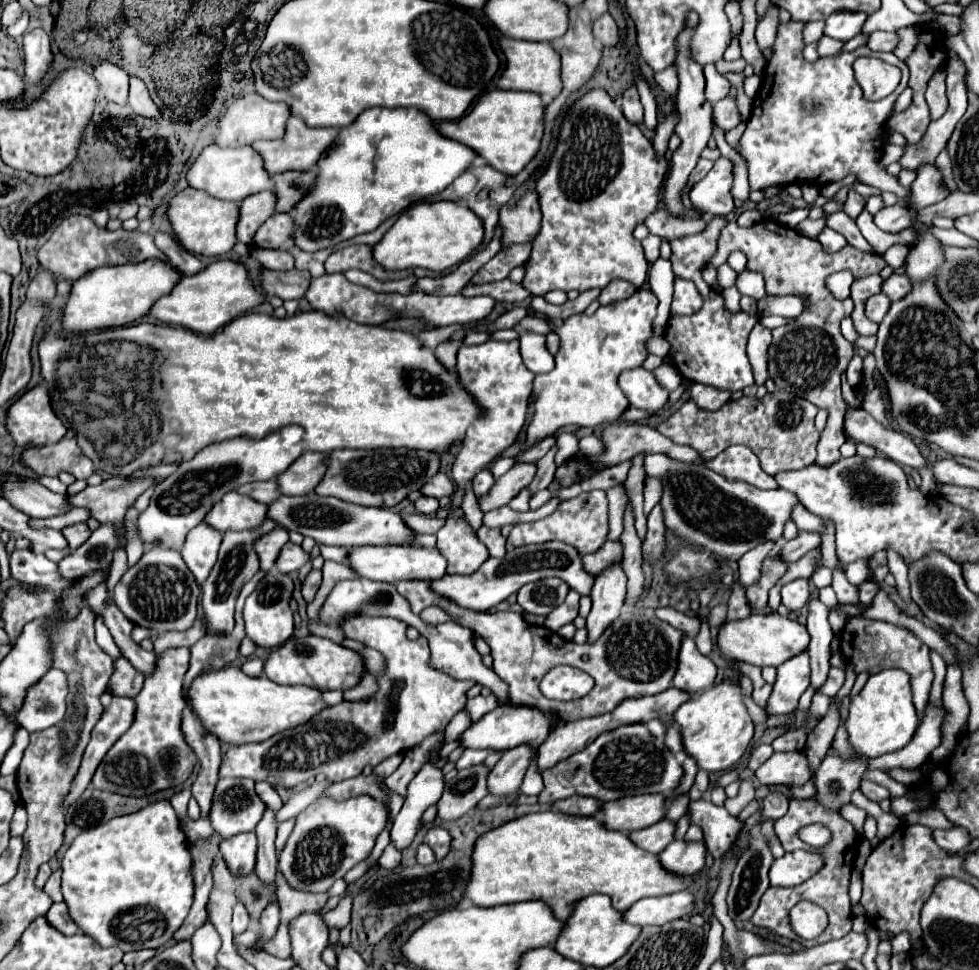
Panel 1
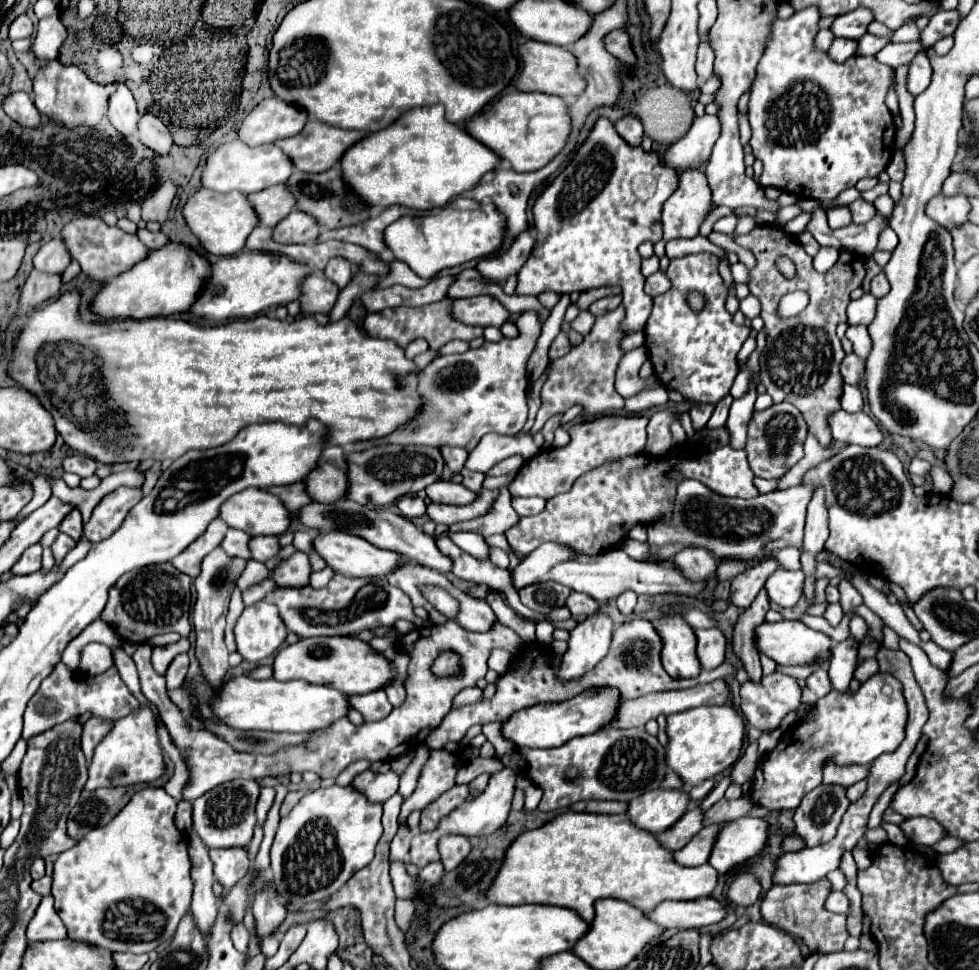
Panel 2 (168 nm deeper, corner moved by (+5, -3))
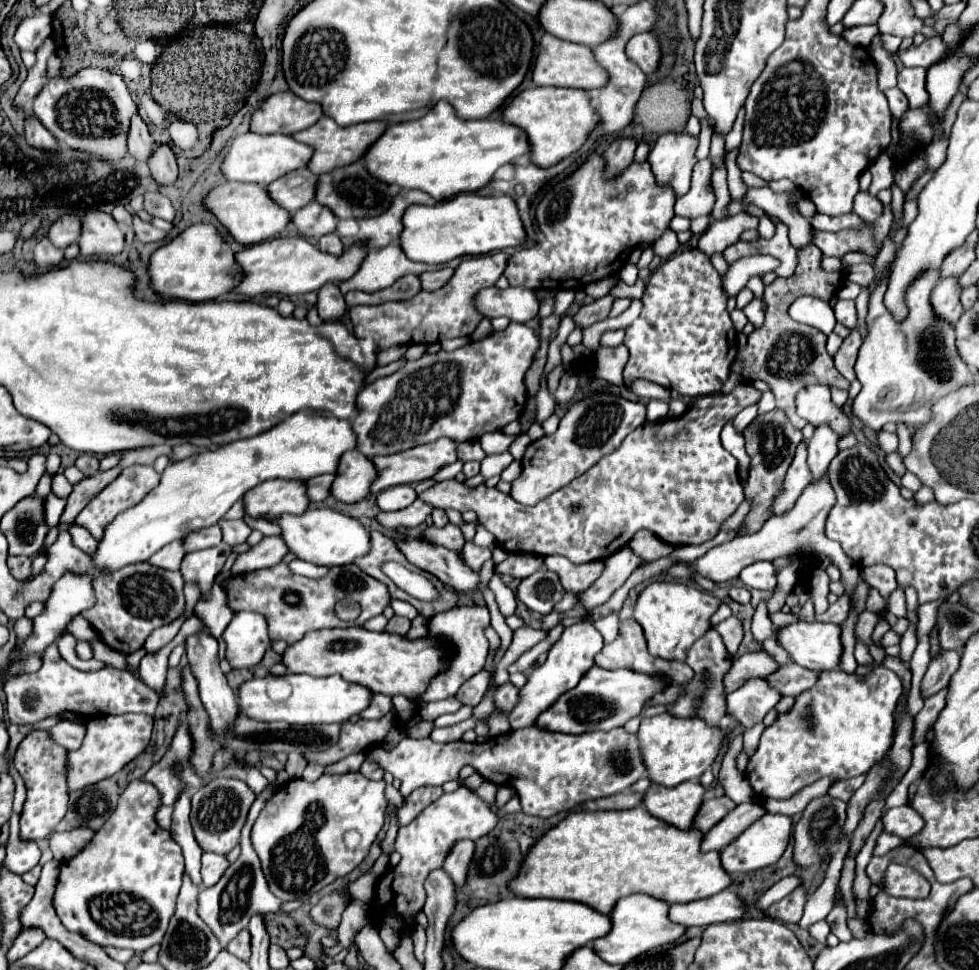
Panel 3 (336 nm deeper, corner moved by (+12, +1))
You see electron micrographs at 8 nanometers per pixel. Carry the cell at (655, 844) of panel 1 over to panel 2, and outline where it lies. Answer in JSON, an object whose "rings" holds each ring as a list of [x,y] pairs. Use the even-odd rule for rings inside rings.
{"rings":[[[690,803],[688,811],[670,829],[656,835],[656,841],[668,851],[676,851],[702,829],[702,815],[704,813],[700,811],[700,803]]]}

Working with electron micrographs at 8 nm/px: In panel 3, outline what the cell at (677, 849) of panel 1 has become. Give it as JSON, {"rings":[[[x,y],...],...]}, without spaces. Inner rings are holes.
{"rings":[[[741,803],[727,815],[727,819],[721,819],[719,825],[715,825],[709,833],[705,833],[705,839],[701,843],[703,851],[721,851],[729,843],[733,843],[747,827],[751,827],[757,819],[765,815],[765,807],[759,803]]]}

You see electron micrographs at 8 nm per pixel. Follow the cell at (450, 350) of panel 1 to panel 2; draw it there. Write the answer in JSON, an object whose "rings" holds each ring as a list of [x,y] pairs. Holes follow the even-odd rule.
{"rings":[[[442,446],[440,451],[444,461],[446,461],[446,465],[450,467],[450,471],[460,473],[460,469],[464,467],[464,461],[466,461],[469,453],[461,447],[452,446]]]}

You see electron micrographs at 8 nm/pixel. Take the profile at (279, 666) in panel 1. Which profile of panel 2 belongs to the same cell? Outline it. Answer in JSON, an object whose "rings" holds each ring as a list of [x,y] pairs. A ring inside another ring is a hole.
{"rings":[[[310,637],[294,645],[286,645],[274,659],[274,679],[294,681],[302,679],[314,685],[328,685],[344,695],[362,695],[382,689],[394,677],[392,665],[376,653],[368,643],[354,637]]]}

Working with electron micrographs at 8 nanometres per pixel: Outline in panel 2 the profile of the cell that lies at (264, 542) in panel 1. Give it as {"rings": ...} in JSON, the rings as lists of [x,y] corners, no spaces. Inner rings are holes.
{"rings":[[[228,529],[222,547],[224,547],[224,551],[226,551],[228,555],[232,555],[232,557],[242,557],[242,559],[250,561],[250,559],[252,559],[252,555],[250,555],[250,547],[248,547],[250,539],[252,539],[252,537],[246,535],[244,531]]]}

